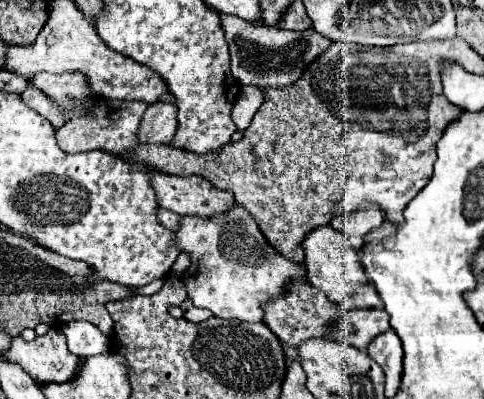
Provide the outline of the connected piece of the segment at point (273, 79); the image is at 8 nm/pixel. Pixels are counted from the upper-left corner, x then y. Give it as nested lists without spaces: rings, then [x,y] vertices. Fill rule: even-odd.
[[[219,16],[231,52],[231,74],[241,84],[251,84],[257,88],[289,88],[303,76],[303,70],[309,66],[299,64],[299,60],[313,62],[331,46],[331,40],[317,34],[313,28],[303,32],[291,32],[265,24],[249,24],[245,20],[239,20],[237,16]]]

